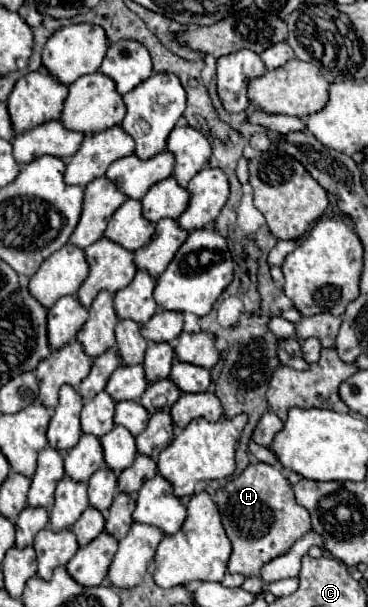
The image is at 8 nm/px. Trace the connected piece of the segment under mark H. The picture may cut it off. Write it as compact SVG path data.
M250 463L236 479L228 481L216 491L214 501L220 509L226 535L232 541L232 555L228 561L230 573L260 577L264 563L280 553L286 553L302 535L312 529L308 511L296 505L292 497L290 483L278 467L268 463Z

